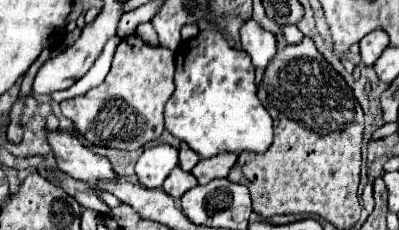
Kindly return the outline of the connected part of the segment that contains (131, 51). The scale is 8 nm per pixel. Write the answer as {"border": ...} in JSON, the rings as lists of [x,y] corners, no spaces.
{"border":[[[131,34],[117,46],[105,82],[83,96],[63,100],[61,112],[91,144],[117,150],[137,150],[145,142],[159,138],[163,132],[163,108],[173,94],[173,72],[173,50],[147,46],[137,34]]]}

